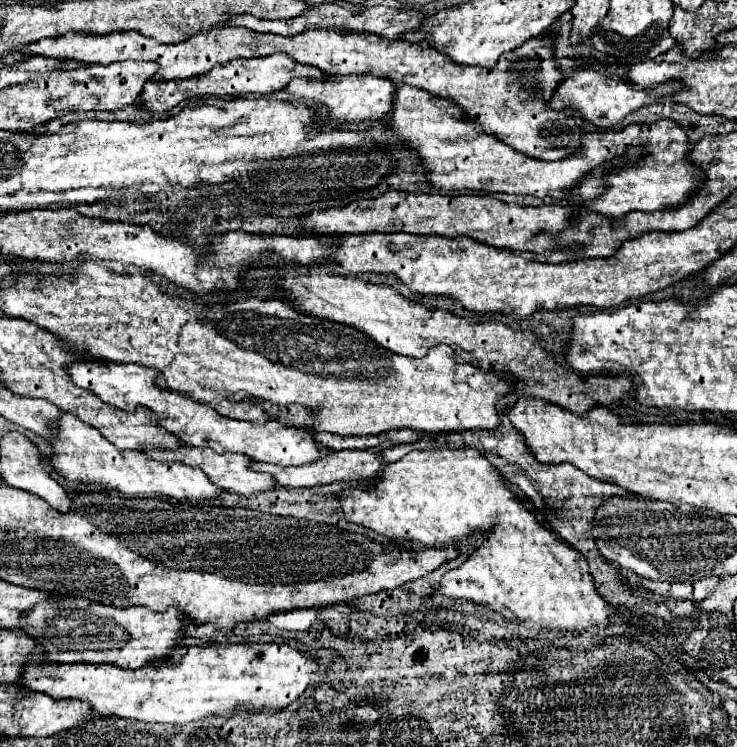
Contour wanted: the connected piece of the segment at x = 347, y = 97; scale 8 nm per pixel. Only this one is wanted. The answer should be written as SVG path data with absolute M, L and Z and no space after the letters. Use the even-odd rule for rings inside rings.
M363 73L363 75L329 75L325 79L293 79L287 85L287 91L305 103L315 103L323 111L329 111L333 117L331 123L341 125L343 121L383 119L393 109L397 85L387 77Z

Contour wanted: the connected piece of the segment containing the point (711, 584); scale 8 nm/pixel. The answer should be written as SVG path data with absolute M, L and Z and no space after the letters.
M705 577L701 581L695 583L695 591L693 591L693 601L701 601L707 595L711 595L715 591L715 587L719 585L721 577Z

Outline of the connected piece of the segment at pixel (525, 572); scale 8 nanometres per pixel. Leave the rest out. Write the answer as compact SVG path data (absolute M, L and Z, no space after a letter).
M459 447L459 449L423 449L423 451L411 451L407 453L405 457L401 457L399 461L395 463L389 463L383 467L381 471L381 479L375 483L375 485L367 485L367 487L353 487L353 489L343 489L339 495L337 495L339 503L341 503L341 509L345 513L345 517L357 525L363 525L367 529L373 529L373 531L379 531L381 535L389 537L391 541L415 541L415 543L421 543L425 547L437 547L437 545L443 545L443 543L459 543L467 537L469 529L471 527L489 527L489 533L487 537L483 539L481 547L457 569L445 573L445 577L441 579L441 585L439 585L439 593L441 595L447 595L447 597L455 597L455 599L471 599L475 603L481 603L481 605L487 605L489 609L495 609L497 613L505 615L505 617L511 617L511 619L517 619L521 623L529 623L531 627L555 627L555 629L561 629L561 631L573 631L573 629L587 629L589 625L593 623L605 623L609 619L609 605L607 601L595 591L593 587L593 577L589 573L589 565L587 561L583 559L583 555L579 555L579 551L575 551L571 545L567 545L557 533L553 533L551 529L543 527L535 515L531 511L525 509L525 503L513 499L513 491L503 483L501 479L501 473L477 451L477 449L471 449L471 447Z

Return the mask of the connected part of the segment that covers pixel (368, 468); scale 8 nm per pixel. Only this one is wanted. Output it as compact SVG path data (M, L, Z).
M333 451L321 457L319 461L313 461L309 465L299 467L281 467L281 465L267 465L267 463L255 463L255 471L267 471L273 475L275 483L279 487L315 487L319 483L333 483L333 481L349 481L349 479L371 479L377 475L377 471L383 467L383 461L377 451Z

